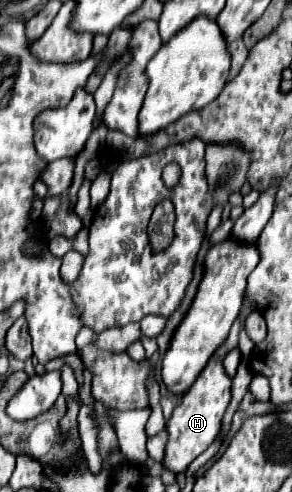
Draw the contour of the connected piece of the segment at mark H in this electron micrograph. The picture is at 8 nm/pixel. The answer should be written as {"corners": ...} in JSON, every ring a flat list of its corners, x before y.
{"corners":[[213,358,205,366,205,370,199,374,195,384,183,394,179,406,175,406,171,418,165,422,169,440,165,446,163,466,169,472,173,472,173,474,185,472,187,466,213,444,215,436,219,434,221,418,229,406,229,400,231,400,231,378,225,374,223,364]]}

